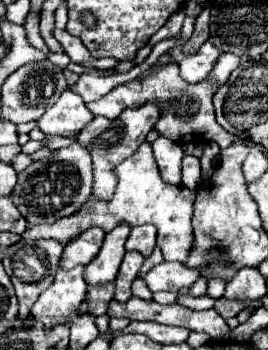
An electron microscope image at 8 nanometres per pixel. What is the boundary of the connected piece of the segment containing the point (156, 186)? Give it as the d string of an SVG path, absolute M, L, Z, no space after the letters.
M142 143L134 155L124 159L116 167L118 175L118 187L114 191L114 197L110 201L96 201L88 199L86 205L54 225L36 225L28 227L24 231L24 239L28 241L38 241L38 239L56 239L62 245L66 245L72 237L80 235L86 229L100 227L102 231L112 231L118 223L128 223L128 225L144 225L152 223L158 229L158 247L162 249L162 255L166 261L186 261L192 249L194 233L192 233L192 211L194 211L194 197L196 191L190 191L184 185L170 185L162 181L158 173L158 165L152 155L150 143Z

